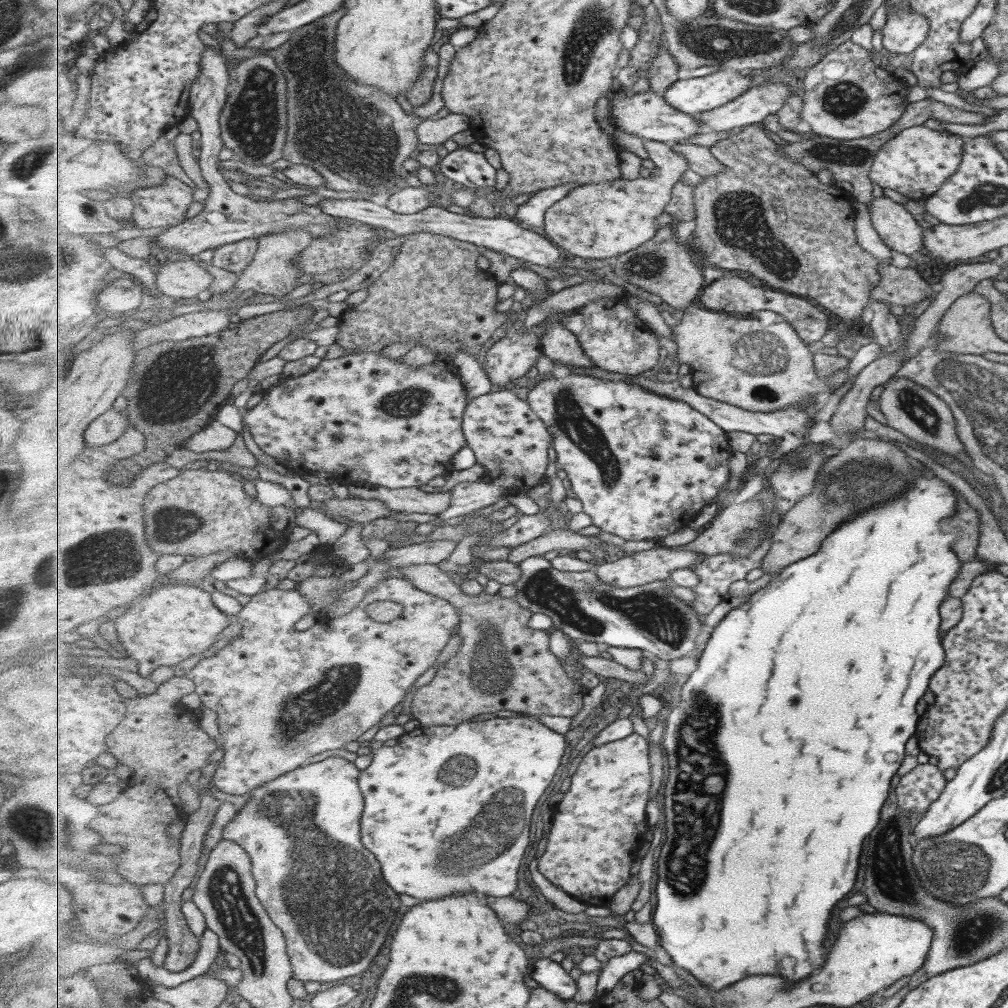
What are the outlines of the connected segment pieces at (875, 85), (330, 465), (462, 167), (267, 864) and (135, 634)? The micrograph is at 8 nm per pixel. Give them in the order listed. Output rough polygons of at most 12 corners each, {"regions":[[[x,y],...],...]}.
{"regions":[[[851,40],[801,77],[812,135],[892,128],[910,87]],[[324,359],[244,414],[291,471],[421,487],[468,445],[458,370]],[[459,148],[440,167],[468,188],[498,184],[482,152]],[[356,760],[254,790],[224,840],[295,977],[366,972],[402,908]],[[198,584],[156,586],[118,618],[150,678],[209,656],[233,625]]]}

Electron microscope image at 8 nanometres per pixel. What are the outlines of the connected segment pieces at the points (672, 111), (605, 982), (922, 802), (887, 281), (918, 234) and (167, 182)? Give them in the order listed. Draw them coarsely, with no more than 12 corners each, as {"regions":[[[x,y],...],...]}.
{"regions":[[[650,89],[609,98],[617,127],[643,140],[688,143],[697,116]],[[637,951],[613,958],[603,969],[597,998],[618,988],[626,974],[649,969]],[[919,764],[897,778],[897,803],[927,811],[946,786],[944,770]],[[879,264],[872,300],[914,309],[934,294],[914,268]],[[896,197],[867,207],[892,252],[922,255],[924,225]],[[170,175],[134,190],[138,228],[182,225],[194,188]]]}

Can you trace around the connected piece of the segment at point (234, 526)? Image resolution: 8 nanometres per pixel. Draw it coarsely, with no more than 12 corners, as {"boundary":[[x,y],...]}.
{"boundary":[[226,471],[155,486],[156,553],[228,550],[254,560],[287,546],[272,506]]}

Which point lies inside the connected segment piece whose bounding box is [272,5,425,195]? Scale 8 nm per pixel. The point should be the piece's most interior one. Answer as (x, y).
(358, 137)

